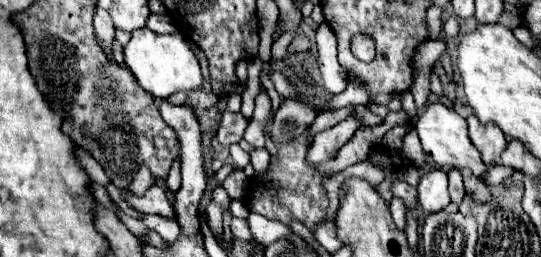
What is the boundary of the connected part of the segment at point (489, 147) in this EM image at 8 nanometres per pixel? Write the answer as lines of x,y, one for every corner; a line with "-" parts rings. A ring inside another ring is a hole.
474,114
468,118
470,140
480,150
484,164
496,162
500,166
500,154
506,150
506,138
496,124
482,124

